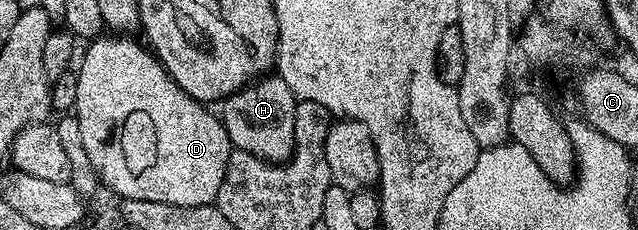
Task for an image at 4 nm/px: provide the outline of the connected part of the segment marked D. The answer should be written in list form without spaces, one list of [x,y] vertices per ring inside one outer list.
[[[103,35],[101,37],[93,38],[89,42],[90,45],[86,49],[86,54],[82,57],[82,66],[76,69],[78,75],[78,82],[76,83],[76,103],[74,104],[73,112],[76,114],[78,118],[78,122],[80,123],[80,136],[84,138],[84,151],[88,151],[88,159],[92,159],[92,167],[98,173],[98,180],[101,182],[103,186],[106,185],[111,189],[114,193],[119,193],[119,198],[125,199],[127,201],[131,201],[132,199],[149,199],[152,203],[172,203],[176,207],[200,207],[201,205],[213,205],[217,202],[218,192],[220,191],[220,183],[224,183],[224,175],[226,174],[226,168],[228,167],[228,159],[230,158],[230,150],[232,148],[230,144],[230,140],[228,139],[228,131],[222,126],[222,118],[219,116],[217,112],[209,113],[207,106],[203,104],[201,101],[197,101],[194,97],[189,97],[182,90],[181,87],[173,79],[170,77],[170,73],[162,66],[162,62],[158,60],[157,57],[154,56],[153,52],[141,40],[133,41],[133,36],[130,35]]]

